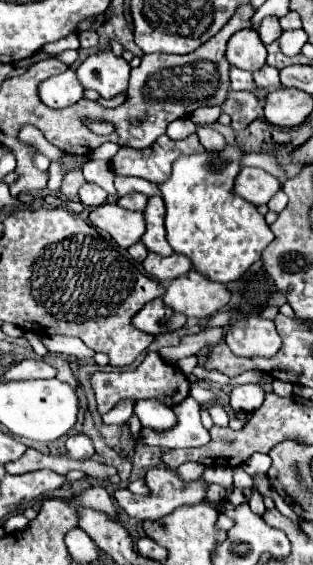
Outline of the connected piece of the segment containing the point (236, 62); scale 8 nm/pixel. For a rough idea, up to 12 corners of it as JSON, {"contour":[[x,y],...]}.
{"contour":[[243,28],[227,44],[231,66],[255,72],[267,50],[255,28]]}

